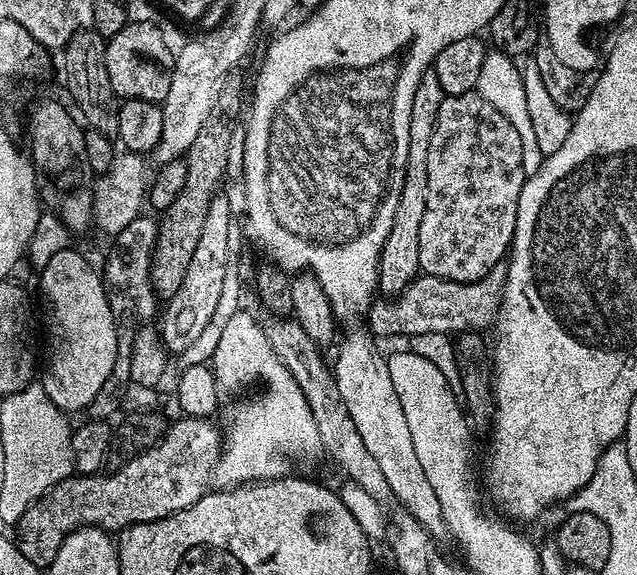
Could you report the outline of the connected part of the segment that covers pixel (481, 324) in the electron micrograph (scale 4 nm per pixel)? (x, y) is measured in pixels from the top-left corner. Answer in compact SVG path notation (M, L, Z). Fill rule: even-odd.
M505 262L493 267L480 281L454 282L440 277L419 274L401 292L392 297L375 298L366 314L367 328L377 338L420 333L442 332L449 335L476 333L491 327L497 320L507 279Z

